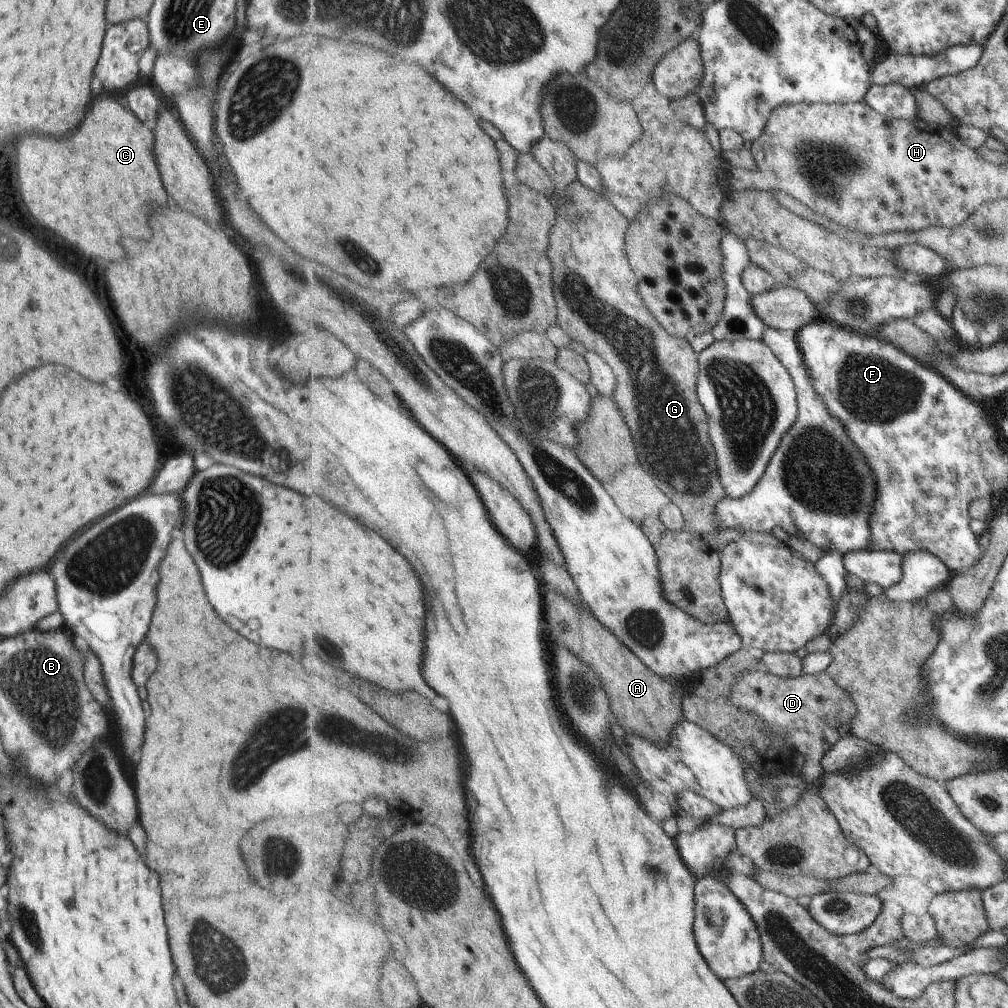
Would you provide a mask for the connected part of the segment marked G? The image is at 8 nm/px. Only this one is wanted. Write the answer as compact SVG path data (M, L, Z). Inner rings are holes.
M579 178L574 183L567 187L556 186L554 194L558 195L560 202L555 198L547 197L556 208L558 214L556 215L556 223L550 238L550 249L548 250L548 258L552 264L552 277L554 282L554 295L558 306L558 324L571 339L575 339L583 343L587 350L595 351L602 359L610 364L618 378L618 387L616 388L615 401L616 405L622 411L626 423L629 425L631 432L636 442L636 451L640 458L640 465L649 473L652 479L657 483L657 486L665 492L669 498L673 498L679 508L683 508L685 518L695 524L695 532L699 535L709 536L709 534L717 534L718 520L716 519L716 507L718 503L724 501L728 496L726 486L721 484L719 478L719 468L717 468L717 454L715 454L715 447L709 436L709 420L707 420L706 408L699 402L697 397L697 374L699 374L700 366L697 364L698 353L694 349L687 338L677 335L672 335L663 325L655 318L655 315L650 311L648 304L644 301L639 288L639 279L630 263L629 256L629 226L628 218L616 208L616 206L607 199L599 196L590 188L587 188Z

